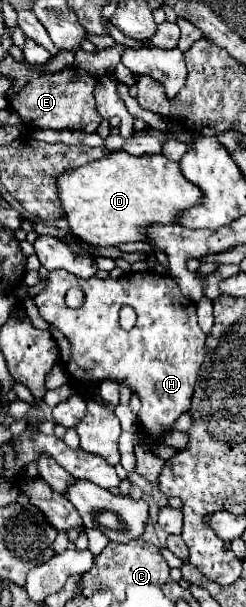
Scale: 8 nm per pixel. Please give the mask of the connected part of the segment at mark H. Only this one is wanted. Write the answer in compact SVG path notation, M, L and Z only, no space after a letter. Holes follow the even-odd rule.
M52 270L46 276L46 288L34 296L34 304L40 316L48 324L56 326L70 342L72 354L66 364L66 374L70 376L70 386L76 390L76 394L86 394L94 390L106 378L130 386L130 390L142 402L140 428L152 432L152 436L158 436L158 440L164 438L168 430L172 430L174 422L182 412L188 412L198 370L204 362L206 336L196 322L196 304L190 298L186 298L184 304L184 294L180 292L172 276L156 274L148 270L148 272L126 274L120 280L112 280L112 278L102 280L96 276L90 280L82 280L66 270ZM72 286L80 286L84 290L84 304L80 308L68 308L64 302L64 296ZM122 306L132 306L138 314L138 322L130 332L122 330L118 324L118 312Z

